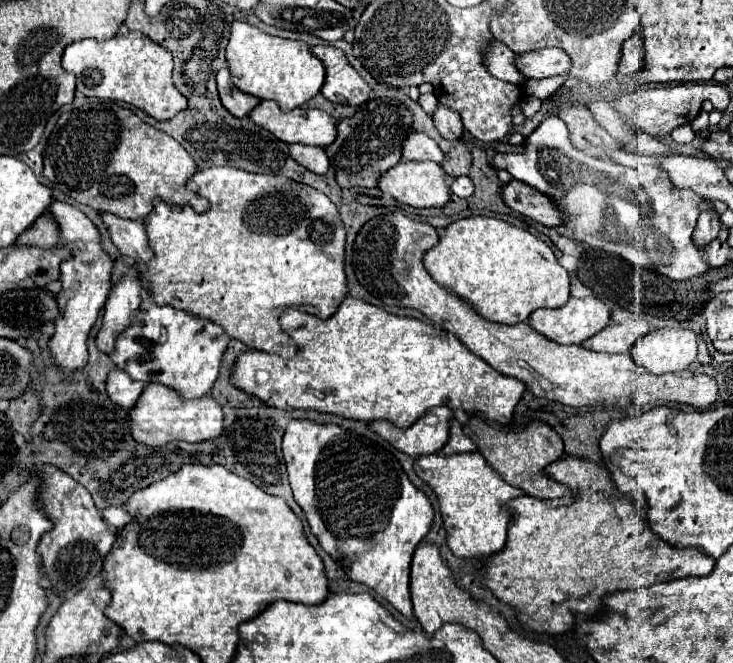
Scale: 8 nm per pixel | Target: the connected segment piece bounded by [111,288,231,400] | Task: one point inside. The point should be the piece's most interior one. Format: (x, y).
(163, 344)

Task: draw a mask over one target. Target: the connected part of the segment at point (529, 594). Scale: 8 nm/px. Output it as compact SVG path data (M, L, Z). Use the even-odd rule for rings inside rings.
M559 458L547 466L545 474L571 488L571 496L557 500L539 500L531 496L519 496L507 504L511 512L509 540L505 550L493 554L485 566L485 586L503 602L511 604L519 612L519 622L533 632L565 634L575 626L577 612L585 618L599 616L603 612L603 596L621 590L647 588L653 584L669 582L685 576L707 576L713 570L715 560L699 548L675 548L649 530L635 500L615 492L611 476L603 464L583 458Z

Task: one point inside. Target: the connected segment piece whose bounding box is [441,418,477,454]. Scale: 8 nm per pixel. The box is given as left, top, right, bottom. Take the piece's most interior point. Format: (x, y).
(458, 442)

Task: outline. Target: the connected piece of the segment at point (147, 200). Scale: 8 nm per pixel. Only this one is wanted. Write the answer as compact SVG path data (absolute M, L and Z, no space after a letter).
M101 102L91 104L83 110L63 112L47 140L43 164L45 178L51 180L61 192L81 204L89 204L97 212L111 212L119 218L145 218L153 210L153 200L163 200L171 208L181 208L187 204L195 212L205 212L209 208L209 202L205 198L187 192L187 180L197 172L197 164L191 154L169 134L145 124L137 114L115 102Z

